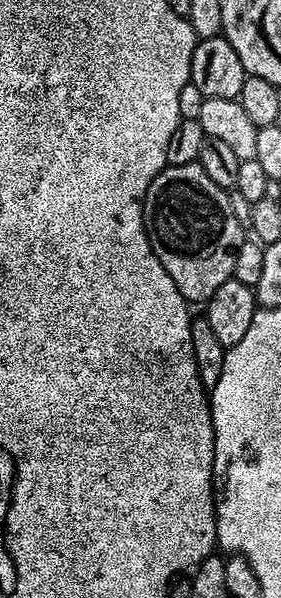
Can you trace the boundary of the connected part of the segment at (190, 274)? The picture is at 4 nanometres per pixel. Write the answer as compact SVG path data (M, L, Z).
M198 162L165 166L148 187L144 200L144 229L148 231L148 241L158 262L162 262L166 274L174 278L174 286L178 286L178 290L189 302L207 302L218 290L218 286L222 286L222 282L233 279L234 258L246 239L246 228L234 216L228 195L225 189L219 188L204 173Z

